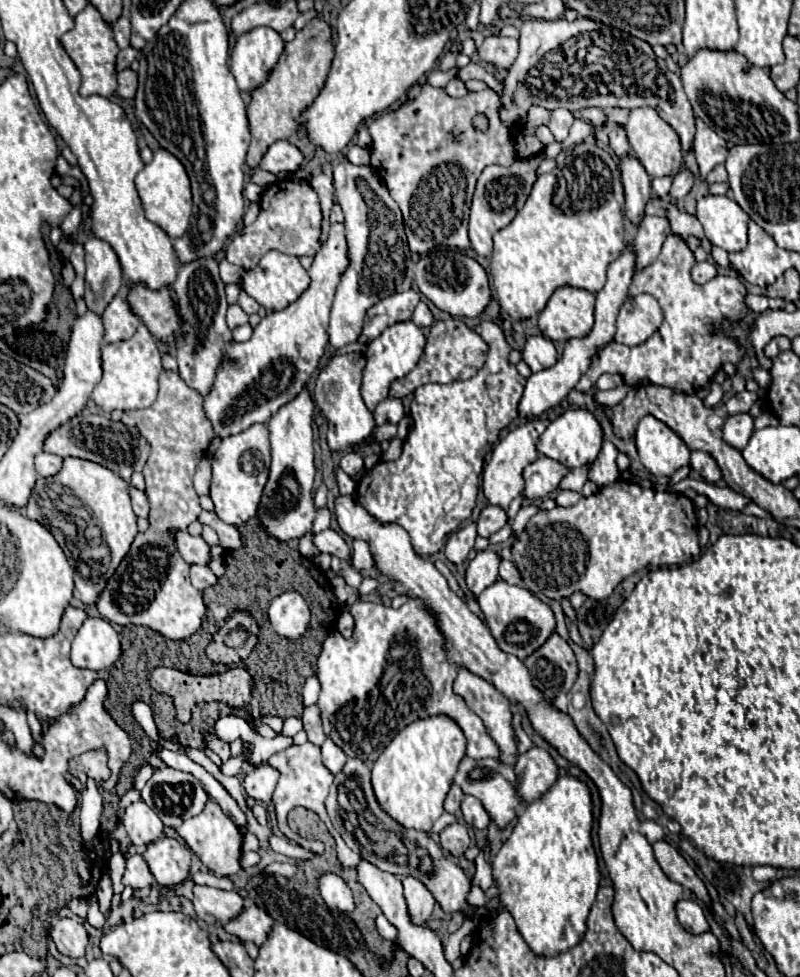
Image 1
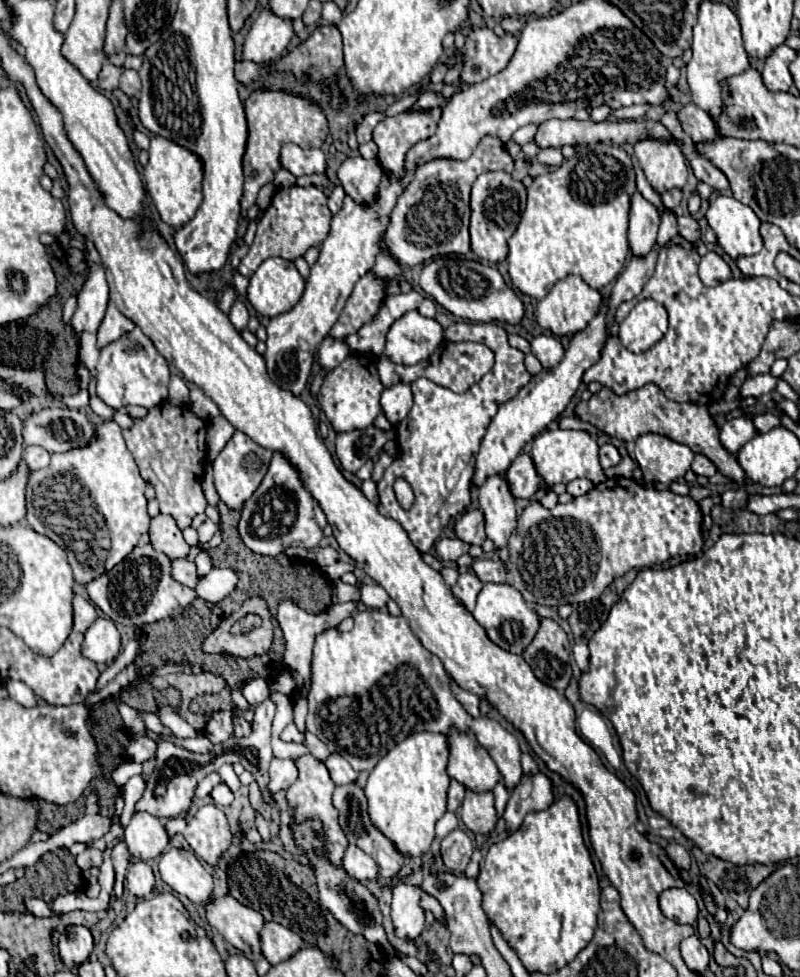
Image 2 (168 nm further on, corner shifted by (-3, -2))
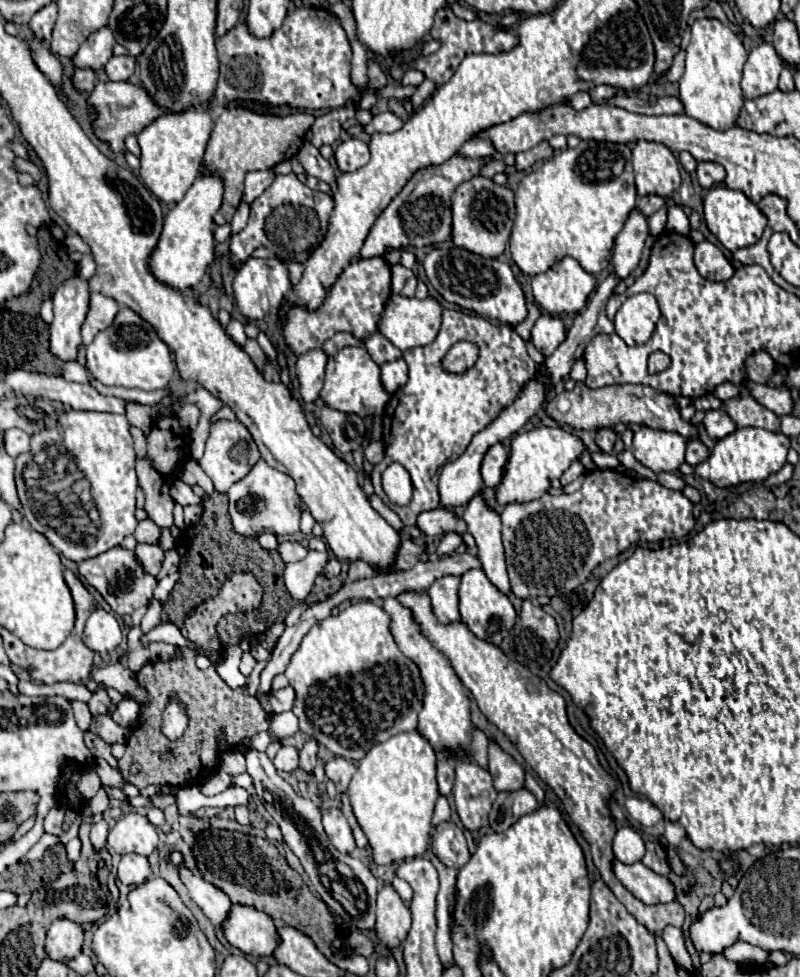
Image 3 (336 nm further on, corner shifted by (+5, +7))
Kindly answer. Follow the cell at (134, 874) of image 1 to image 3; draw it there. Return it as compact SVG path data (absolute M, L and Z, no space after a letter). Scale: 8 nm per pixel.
M125 854L119 862L119 874L117 878L123 884L141 884L151 876L151 868L147 862L147 856L141 854Z

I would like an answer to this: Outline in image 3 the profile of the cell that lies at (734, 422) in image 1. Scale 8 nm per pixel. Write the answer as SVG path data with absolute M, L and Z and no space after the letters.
M709 410L705 414L705 430L707 434L713 438L713 440L721 440L725 436L729 436L737 426L735 422L731 420L731 416L725 412L725 410Z

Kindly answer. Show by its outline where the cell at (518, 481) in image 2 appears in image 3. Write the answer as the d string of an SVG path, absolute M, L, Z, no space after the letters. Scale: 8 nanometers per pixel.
M495 444L493 448L489 448L481 464L481 476L485 486L497 488L497 484L501 484L501 476L505 474L507 460L509 460L509 448L505 444Z

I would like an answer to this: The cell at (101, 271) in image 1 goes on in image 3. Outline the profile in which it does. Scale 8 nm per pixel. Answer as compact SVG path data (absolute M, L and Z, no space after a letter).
M75 276L75 278L69 278L65 280L55 296L53 296L53 312L55 312L55 318L51 322L51 352L55 356L59 356L61 360L75 360L77 356L77 346L81 344L81 324L85 322L85 316L89 312L89 282L81 276Z

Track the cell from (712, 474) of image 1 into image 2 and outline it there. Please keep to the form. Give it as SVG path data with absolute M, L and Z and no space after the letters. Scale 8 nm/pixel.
M695 455L693 461L693 471L695 475L705 475L705 477L713 477L717 473L717 467L705 457L705 455Z

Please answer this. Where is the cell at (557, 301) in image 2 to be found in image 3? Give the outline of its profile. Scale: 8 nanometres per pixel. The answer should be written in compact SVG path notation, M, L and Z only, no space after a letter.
M563 258L547 272L533 276L535 302L551 316L579 312L595 288L595 278L573 258Z

